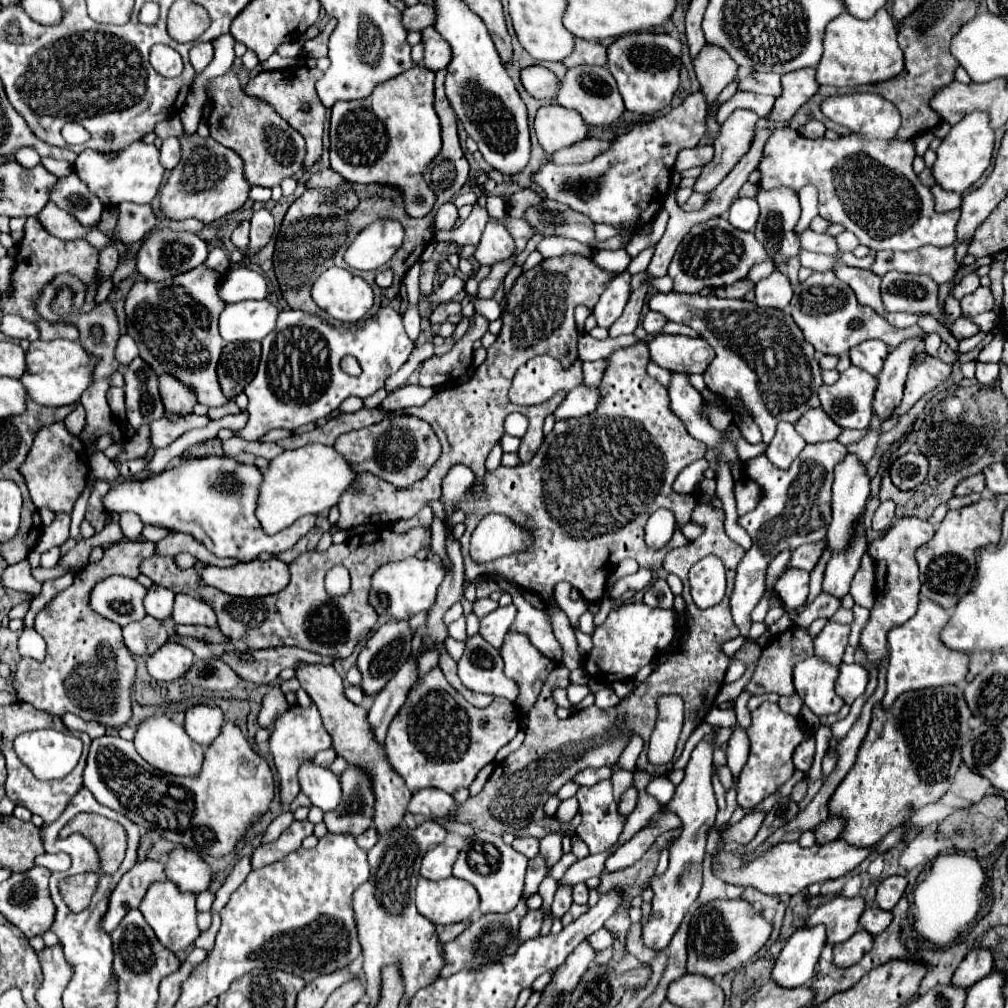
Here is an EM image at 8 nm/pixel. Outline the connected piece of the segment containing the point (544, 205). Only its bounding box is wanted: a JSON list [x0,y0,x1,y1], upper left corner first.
[524,199,596,249]

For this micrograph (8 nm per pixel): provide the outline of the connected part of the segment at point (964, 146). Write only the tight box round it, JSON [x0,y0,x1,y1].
[932,111,994,193]

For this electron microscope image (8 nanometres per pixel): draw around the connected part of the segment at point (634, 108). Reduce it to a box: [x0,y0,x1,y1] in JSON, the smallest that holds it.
[608,33,682,115]

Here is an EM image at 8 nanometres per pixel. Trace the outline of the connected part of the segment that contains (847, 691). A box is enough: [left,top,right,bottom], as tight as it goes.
[836,663,868,705]

